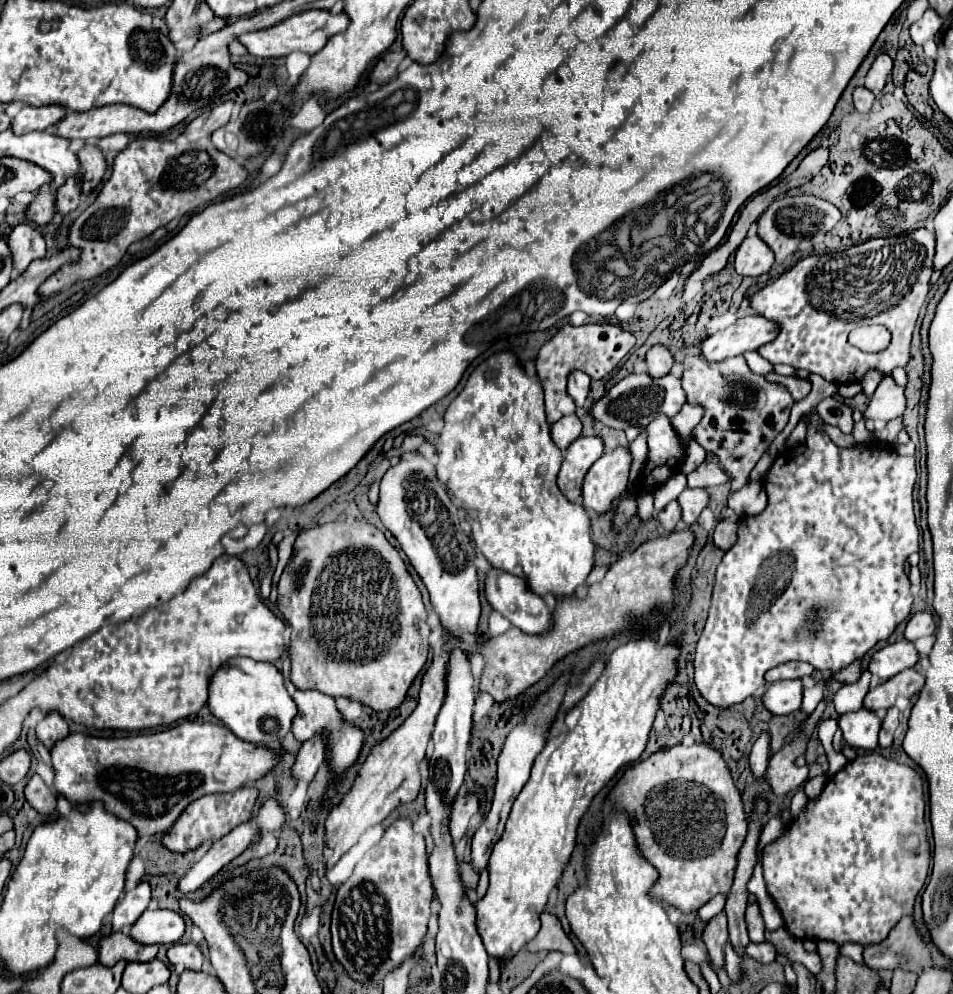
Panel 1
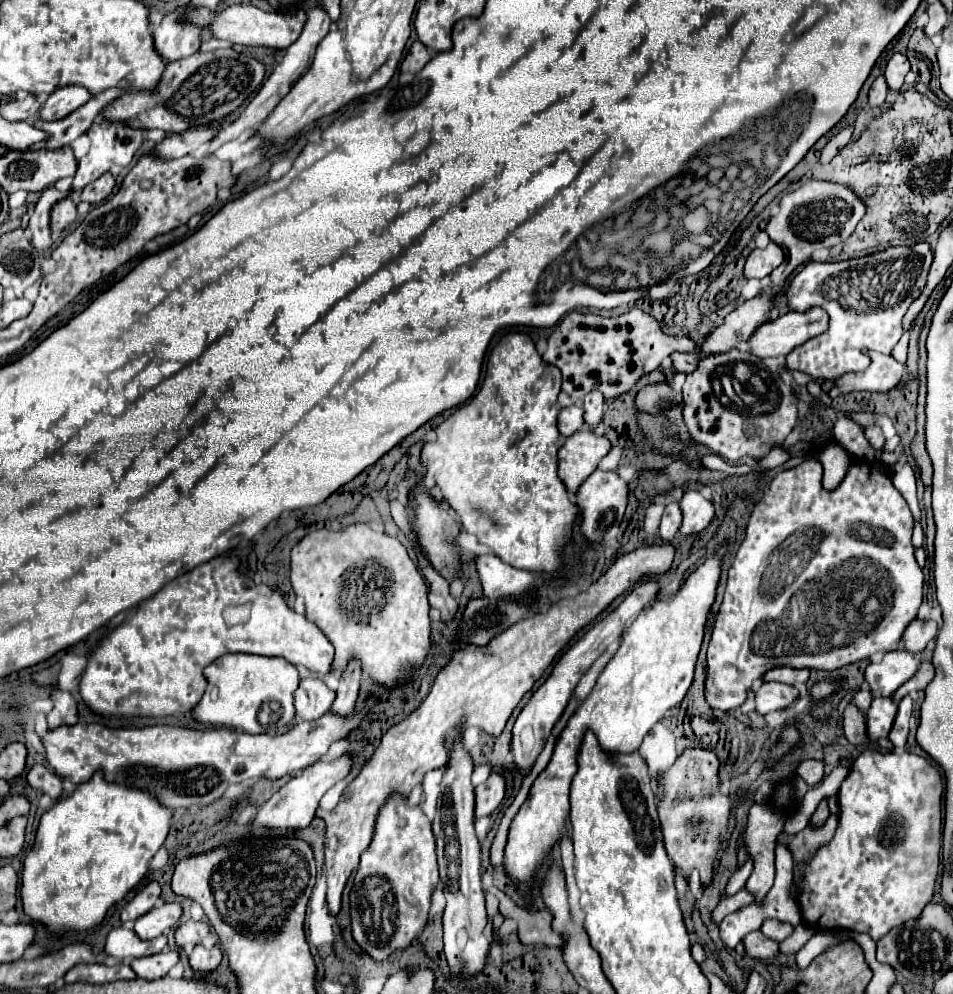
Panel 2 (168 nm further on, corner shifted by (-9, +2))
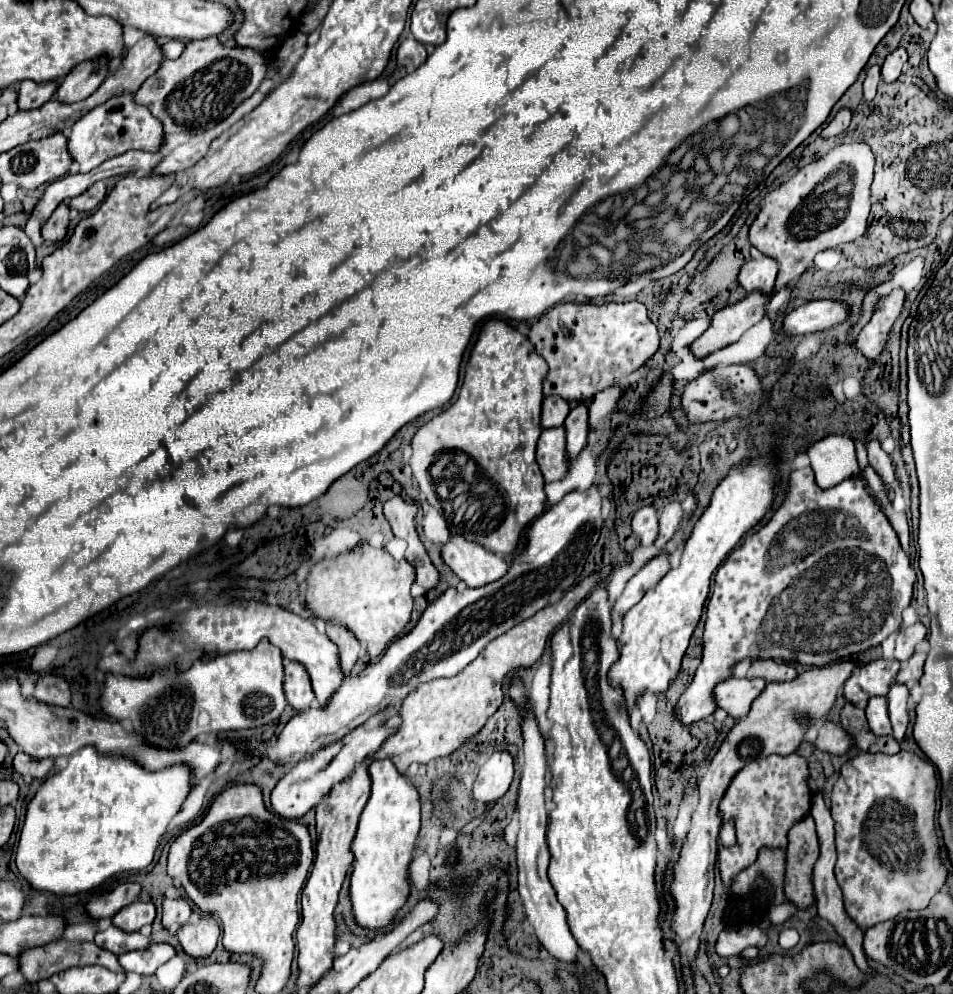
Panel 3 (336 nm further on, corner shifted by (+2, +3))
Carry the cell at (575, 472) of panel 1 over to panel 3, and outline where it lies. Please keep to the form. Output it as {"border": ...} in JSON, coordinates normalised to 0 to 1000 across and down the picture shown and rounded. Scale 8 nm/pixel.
{"border":[[[572,431],[563,445],[563,467],[572,485],[591,483],[597,473],[597,459],[593,459],[593,431]]]}

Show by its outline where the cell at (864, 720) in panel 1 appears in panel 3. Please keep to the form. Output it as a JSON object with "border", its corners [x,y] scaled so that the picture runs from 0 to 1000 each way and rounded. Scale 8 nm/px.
{"border":[[[927,700],[914,702],[908,712],[908,718],[910,718],[912,732],[918,740],[935,738],[935,728],[933,728],[933,720],[931,720],[931,704]]]}

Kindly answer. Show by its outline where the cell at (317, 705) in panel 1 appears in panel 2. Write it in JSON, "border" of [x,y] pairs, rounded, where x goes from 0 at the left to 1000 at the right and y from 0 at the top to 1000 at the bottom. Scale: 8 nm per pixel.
{"border":[[[319,681],[315,685],[315,691],[308,697],[308,711],[311,711],[311,721],[319,725],[329,725],[338,721],[346,709],[350,707],[353,697],[342,691],[338,683],[327,683]]]}

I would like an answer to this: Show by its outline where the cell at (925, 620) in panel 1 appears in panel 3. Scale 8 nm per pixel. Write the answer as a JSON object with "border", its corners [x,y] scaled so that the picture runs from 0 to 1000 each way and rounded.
{"border":[[[962,626],[962,628],[958,628],[958,630],[952,630],[950,634],[945,634],[943,638],[941,638],[941,648],[939,648],[939,662],[941,664],[954,664],[956,662],[956,658],[960,656],[960,650],[971,642],[971,638],[973,638],[973,632],[966,628],[966,626]]]}

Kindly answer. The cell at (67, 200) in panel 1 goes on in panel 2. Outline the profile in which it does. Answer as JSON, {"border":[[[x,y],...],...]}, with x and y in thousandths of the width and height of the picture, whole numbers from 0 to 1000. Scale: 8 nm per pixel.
{"border":[[[101,118],[97,128],[92,130],[92,138],[94,138],[94,152],[82,162],[82,172],[80,172],[78,184],[76,184],[78,192],[86,192],[92,184],[101,182],[105,176],[109,176],[118,168],[128,170],[128,168],[136,166],[143,152],[151,144],[151,130],[141,130],[136,126],[130,126],[128,122],[115,122],[109,118]]]}

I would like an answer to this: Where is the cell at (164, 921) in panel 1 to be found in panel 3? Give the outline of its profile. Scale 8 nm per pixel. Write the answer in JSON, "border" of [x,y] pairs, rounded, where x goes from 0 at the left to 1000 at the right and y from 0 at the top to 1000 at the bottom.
{"border":[[[140,907],[119,922],[119,930],[131,938],[146,938],[148,932],[161,930],[163,909],[161,907]]]}

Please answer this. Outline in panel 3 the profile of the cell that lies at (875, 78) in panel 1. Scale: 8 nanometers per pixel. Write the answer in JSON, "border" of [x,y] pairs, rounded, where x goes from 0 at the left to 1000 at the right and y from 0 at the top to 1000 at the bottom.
{"border":[[[950,48],[937,50],[937,52],[929,58],[929,62],[927,62],[927,66],[924,66],[924,78],[927,78],[927,82],[939,82],[939,80],[943,78],[943,74],[945,74],[950,62],[952,62],[952,52],[950,52]]]}

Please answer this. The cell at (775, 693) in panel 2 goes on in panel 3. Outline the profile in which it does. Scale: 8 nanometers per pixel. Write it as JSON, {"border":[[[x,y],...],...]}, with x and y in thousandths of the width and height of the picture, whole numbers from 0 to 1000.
{"border":[[[765,682],[765,684],[750,690],[752,710],[763,714],[765,720],[775,724],[778,720],[784,720],[788,706],[801,696],[803,688],[805,686],[799,682],[790,682],[790,684]]]}

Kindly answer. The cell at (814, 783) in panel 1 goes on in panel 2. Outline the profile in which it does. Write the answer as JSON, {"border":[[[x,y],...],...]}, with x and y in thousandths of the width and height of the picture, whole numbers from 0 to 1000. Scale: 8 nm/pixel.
{"border":[[[865,804],[865,808],[860,808],[858,814],[854,816],[854,820],[850,822],[848,830],[852,830],[852,832],[863,832],[863,830],[867,828],[869,822],[871,822],[871,816],[869,816],[869,804]]]}

